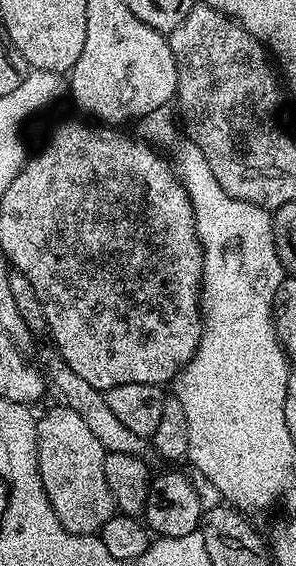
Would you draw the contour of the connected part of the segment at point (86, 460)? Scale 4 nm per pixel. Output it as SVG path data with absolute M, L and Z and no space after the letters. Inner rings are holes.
M58 404L55 410L37 419L38 424L38 475L44 484L44 492L64 528L73 534L98 534L102 525L116 513L114 497L104 480L104 460L106 449L96 440L96 435L88 429L88 424L76 416L64 404Z

